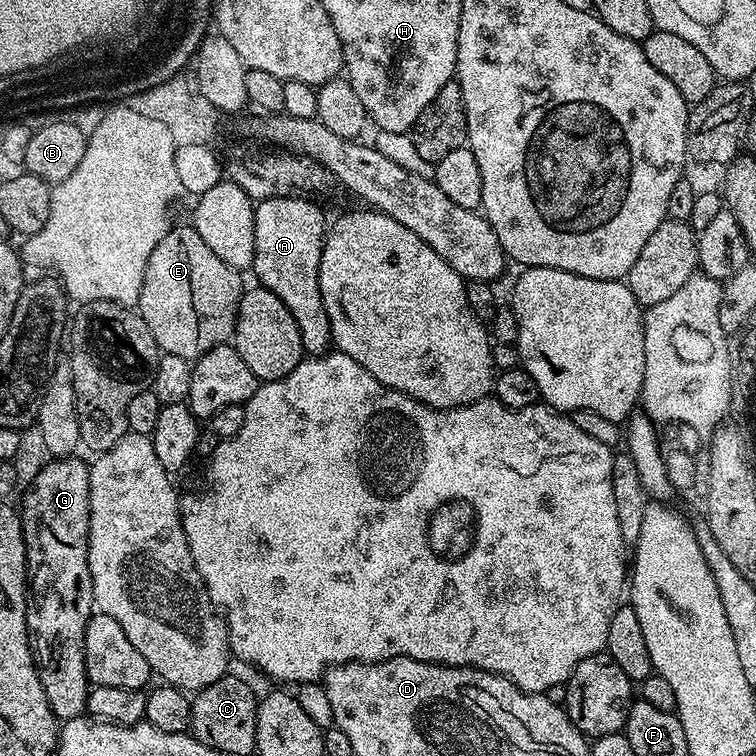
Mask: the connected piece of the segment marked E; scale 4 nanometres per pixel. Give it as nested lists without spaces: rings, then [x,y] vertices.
[[[169,227],[168,233],[158,242],[158,246],[154,246],[154,254],[150,254],[146,262],[138,305],[140,317],[146,326],[150,326],[150,334],[154,334],[154,342],[161,353],[194,362],[218,345],[229,343],[236,330],[240,297],[246,291],[246,284],[240,281],[240,276],[237,269],[226,266],[226,262],[222,262],[222,258],[218,258],[218,254],[214,254],[206,242],[202,242],[202,234],[198,234],[195,228]]]

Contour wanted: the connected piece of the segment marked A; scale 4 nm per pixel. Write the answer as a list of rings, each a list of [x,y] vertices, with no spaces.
[[[266,198],[259,201],[255,205],[256,213],[254,214],[254,262],[251,271],[256,272],[259,287],[270,290],[278,298],[282,298],[282,302],[286,306],[286,310],[290,310],[290,314],[294,314],[294,322],[298,322],[298,334],[302,334],[302,346],[305,353],[309,357],[315,358],[323,356],[329,351],[332,344],[332,327],[330,326],[330,318],[326,314],[326,306],[322,302],[322,290],[320,289],[320,263],[322,262],[322,250],[324,249],[324,237],[326,235],[326,224],[324,228],[324,212],[319,208],[315,199],[303,200],[302,198]]]

